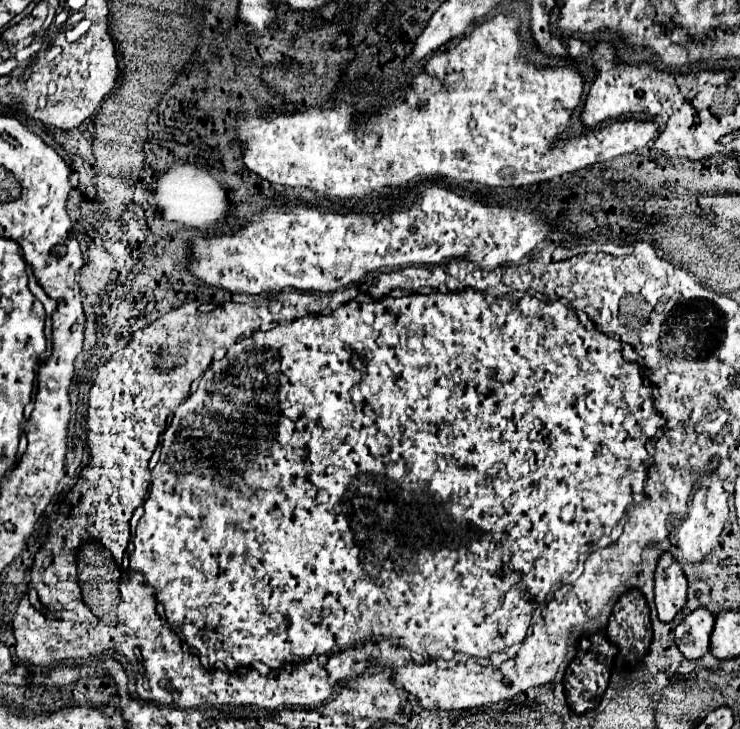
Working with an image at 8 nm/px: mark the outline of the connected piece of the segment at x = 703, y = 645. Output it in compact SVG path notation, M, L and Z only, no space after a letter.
M697 608L683 618L675 628L675 642L685 658L695 660L709 652L709 634L713 630L715 616L707 608Z

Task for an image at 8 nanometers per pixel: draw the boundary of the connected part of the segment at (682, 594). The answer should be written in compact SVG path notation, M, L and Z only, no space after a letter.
M661 554L655 570L655 606L661 622L669 622L687 602L687 578L679 562L669 554Z

